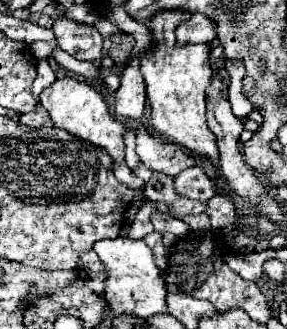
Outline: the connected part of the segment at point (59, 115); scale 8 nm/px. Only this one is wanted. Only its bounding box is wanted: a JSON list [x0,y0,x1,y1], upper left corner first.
[38,79,128,163]

